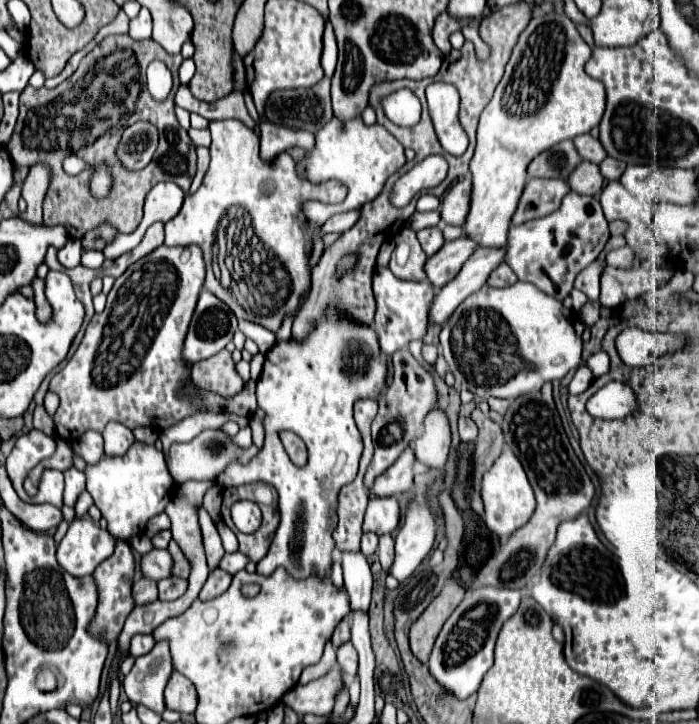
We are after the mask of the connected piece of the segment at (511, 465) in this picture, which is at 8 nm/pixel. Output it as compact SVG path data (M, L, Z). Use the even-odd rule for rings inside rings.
M506 449L496 463L492 465L490 471L484 473L482 479L482 501L484 501L484 521L488 525L488 529L496 535L506 535L506 533L514 533L518 527L526 525L528 519L532 517L534 509L536 509L536 499L534 499L534 491L532 485L524 473L524 467L520 465L520 459Z

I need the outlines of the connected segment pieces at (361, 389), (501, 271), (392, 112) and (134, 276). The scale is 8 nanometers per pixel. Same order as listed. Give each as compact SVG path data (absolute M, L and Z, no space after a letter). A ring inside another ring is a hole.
M338 315L324 317L306 341L276 343L268 351L264 369L256 387L258 407L266 411L264 447L246 465L240 461L232 461L232 465L228 465L228 469L224 469L224 473L220 473L218 477L218 483L242 485L242 483L264 481L278 489L280 525L276 529L268 555L258 561L256 571L260 575L270 575L274 573L276 567L284 567L294 577L308 577L312 571L316 571L318 575L326 575L330 571L332 549L334 549L332 529L336 527L336 495L344 483L350 483L356 477L358 461L362 453L360 431L356 429L356 423L352 417L352 405L360 397L378 399L384 389L384 383L386 383L386 365L380 361L380 347L378 347L378 337L374 329L366 325L356 325ZM282 429L296 433L306 443L308 463L304 467L296 467L290 461L278 437Z
M502 263L498 269L492 271L492 275L488 279L488 285L492 285L492 287L508 287L508 285L512 285L516 281L518 281L516 273L512 273L512 269L508 269L506 263Z
M398 89L384 97L382 109L392 123L400 127L412 127L420 121L422 106L420 99L410 89Z
M160 245L140 261L132 263L132 267L116 279L112 291L108 293L106 309L92 317L78 351L72 355L68 365L50 381L50 391L60 397L60 407L54 413L54 423L56 433L62 439L76 441L76 437L84 435L88 429L102 431L108 421L120 421L130 429L150 427L152 431L160 433L184 417L204 413L204 409L196 409L192 401L176 397L180 385L184 385L184 377L190 377L192 371L192 365L184 365L182 349L198 295L204 285L204 277L204 253L198 249L198 245Z

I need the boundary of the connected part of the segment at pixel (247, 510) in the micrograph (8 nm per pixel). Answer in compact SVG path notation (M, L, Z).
M249 500L234 503L231 507L231 517L236 529L244 533L254 533L256 527L260 527L262 513L258 505Z

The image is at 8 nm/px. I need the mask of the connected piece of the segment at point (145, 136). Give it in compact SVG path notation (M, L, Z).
M136 121L134 125L124 129L122 141L120 141L120 161L126 169L136 171L144 169L158 145L158 129L150 121Z

